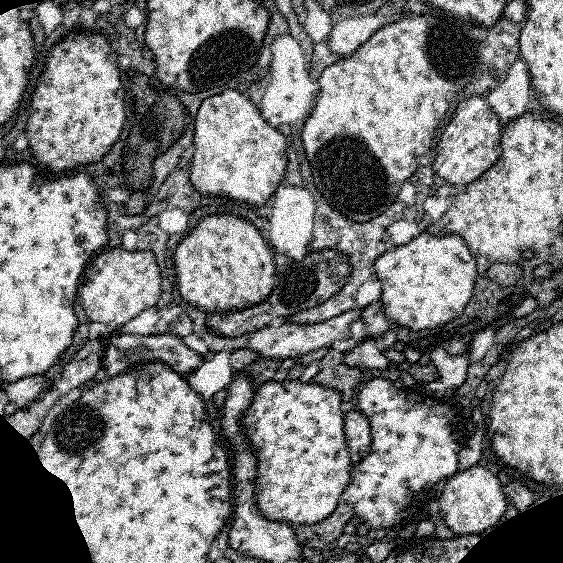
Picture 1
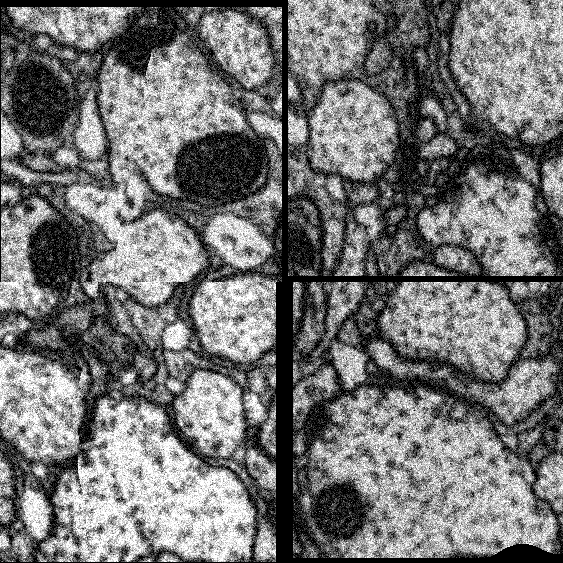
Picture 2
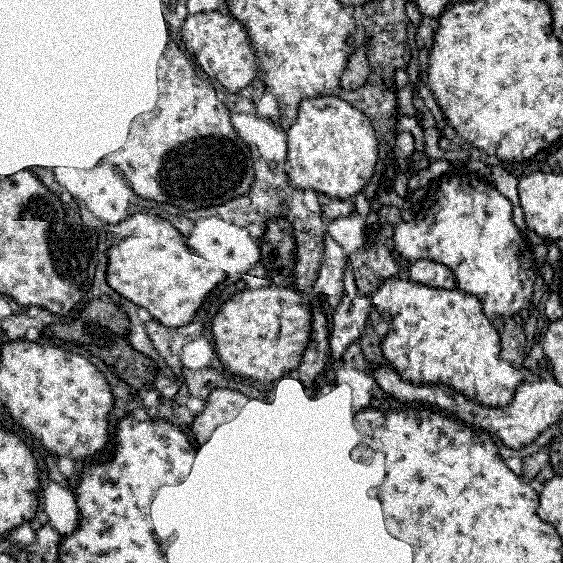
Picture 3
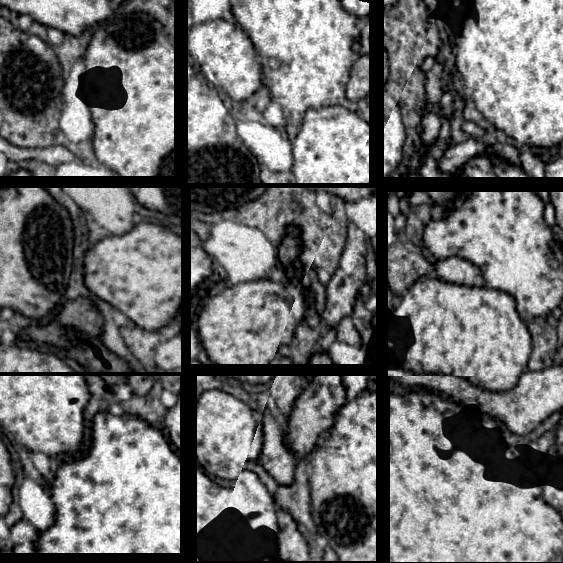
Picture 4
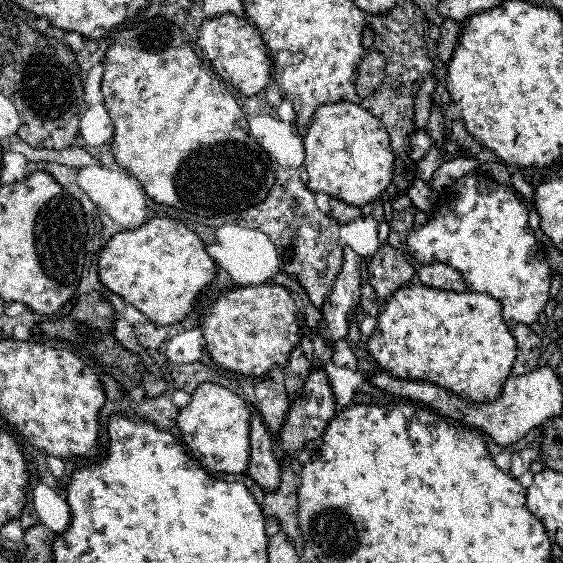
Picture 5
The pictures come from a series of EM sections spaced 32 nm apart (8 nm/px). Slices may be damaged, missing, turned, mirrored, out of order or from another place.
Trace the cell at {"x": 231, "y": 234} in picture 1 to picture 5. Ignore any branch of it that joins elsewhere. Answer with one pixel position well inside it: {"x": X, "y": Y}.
{"x": 252, "y": 330}

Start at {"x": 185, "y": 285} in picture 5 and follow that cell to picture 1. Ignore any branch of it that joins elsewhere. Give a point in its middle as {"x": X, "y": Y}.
{"x": 238, "y": 155}

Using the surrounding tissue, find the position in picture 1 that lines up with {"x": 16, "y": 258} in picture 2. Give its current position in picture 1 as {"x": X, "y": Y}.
{"x": 205, "y": 23}

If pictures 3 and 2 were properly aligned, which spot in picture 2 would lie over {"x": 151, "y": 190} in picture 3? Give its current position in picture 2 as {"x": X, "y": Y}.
{"x": 168, "y": 187}

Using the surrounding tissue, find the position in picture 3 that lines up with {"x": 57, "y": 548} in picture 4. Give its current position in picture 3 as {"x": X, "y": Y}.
{"x": 84, "y": 553}

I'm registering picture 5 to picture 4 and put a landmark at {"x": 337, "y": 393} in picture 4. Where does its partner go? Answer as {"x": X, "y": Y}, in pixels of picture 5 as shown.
{"x": 324, "y": 405}

